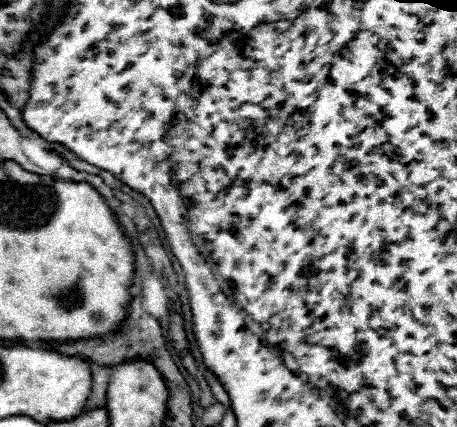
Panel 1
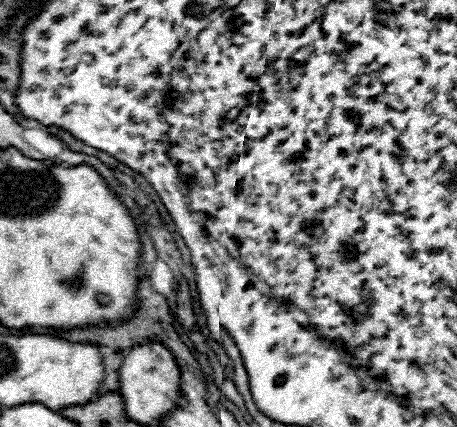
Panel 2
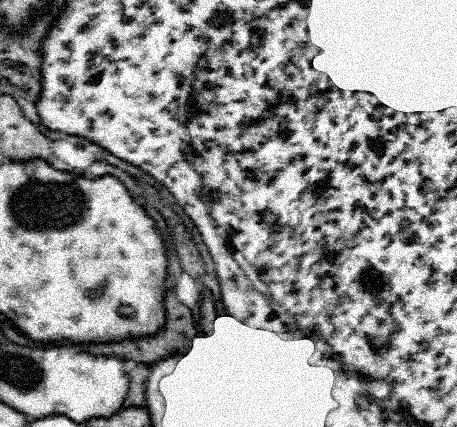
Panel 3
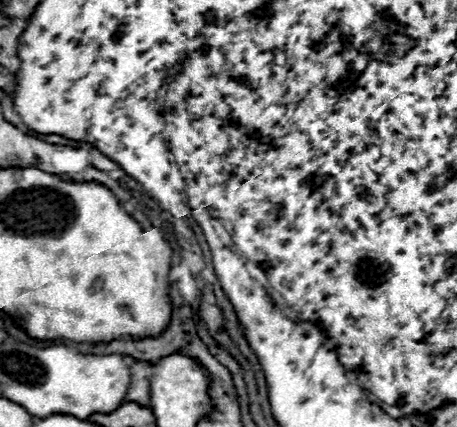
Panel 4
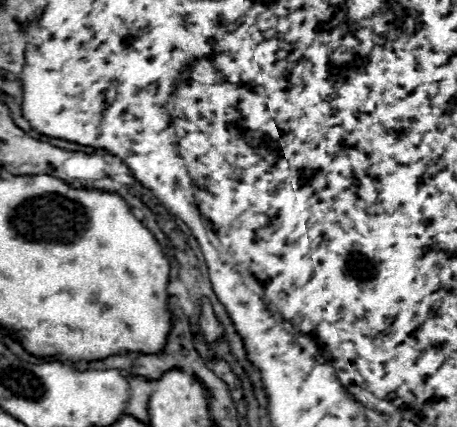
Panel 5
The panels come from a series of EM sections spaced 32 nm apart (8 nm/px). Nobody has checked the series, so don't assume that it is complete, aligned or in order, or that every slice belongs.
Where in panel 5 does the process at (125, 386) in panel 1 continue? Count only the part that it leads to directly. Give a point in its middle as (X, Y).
(179, 414)

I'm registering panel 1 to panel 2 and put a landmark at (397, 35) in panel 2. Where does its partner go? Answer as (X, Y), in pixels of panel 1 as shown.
(404, 87)

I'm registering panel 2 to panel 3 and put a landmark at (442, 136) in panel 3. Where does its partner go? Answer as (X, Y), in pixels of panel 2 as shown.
(419, 105)

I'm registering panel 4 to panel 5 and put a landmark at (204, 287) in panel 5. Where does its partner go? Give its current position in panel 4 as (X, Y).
(208, 273)

